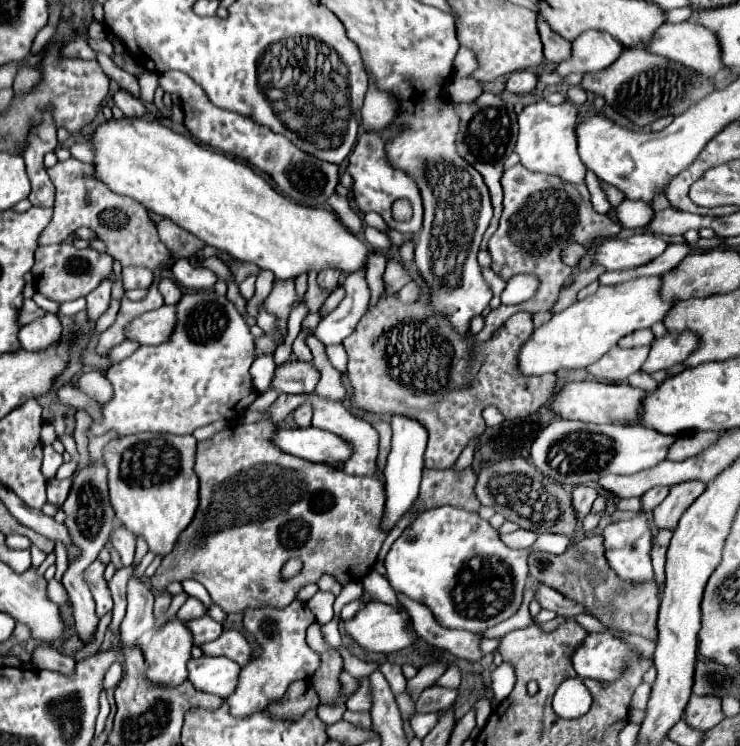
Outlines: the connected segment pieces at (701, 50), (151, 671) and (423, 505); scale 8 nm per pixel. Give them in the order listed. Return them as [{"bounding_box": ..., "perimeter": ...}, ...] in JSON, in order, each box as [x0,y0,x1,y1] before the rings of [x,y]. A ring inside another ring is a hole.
[{"bounding_box":[647,20,723,76],"perimeter":[[[687,20],[681,24],[661,24],[647,44],[647,50],[671,62],[683,64],[685,68],[703,76],[711,76],[723,68],[723,64],[719,64],[719,42],[715,40],[715,36],[711,36],[711,32],[707,32],[707,28],[695,24],[695,20]]]},{"bounding_box":[143,616,191,684],"perimeter":[[[177,616],[157,626],[143,650],[147,676],[157,684],[181,684],[187,680],[187,662],[191,658],[191,632],[185,620]]]},{"bounding_box":[377,466,481,562],"perimeter":[[[451,466],[451,468],[433,468],[433,470],[423,468],[423,480],[421,480],[419,496],[417,496],[413,508],[407,510],[407,514],[403,514],[401,520],[389,532],[389,536],[387,536],[387,540],[385,540],[385,544],[382,545],[378,554],[377,561],[384,562],[389,548],[391,548],[391,544],[401,536],[403,530],[409,528],[409,524],[415,522],[415,518],[419,518],[421,512],[427,512],[427,510],[439,508],[439,506],[455,506],[455,508],[463,508],[467,512],[475,512],[481,506],[479,500],[477,500],[477,496],[475,496],[475,490],[473,490],[475,488],[475,482],[477,482],[477,474],[471,468],[465,468],[461,474],[455,472],[455,466]]]}]

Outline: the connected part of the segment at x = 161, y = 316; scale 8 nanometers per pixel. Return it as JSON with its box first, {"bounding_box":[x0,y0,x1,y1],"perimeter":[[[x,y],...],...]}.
{"bounding_box":[125,306,175,344],"perimeter":[[[161,306],[157,310],[137,316],[125,326],[127,340],[137,344],[161,344],[175,326],[175,306]]]}

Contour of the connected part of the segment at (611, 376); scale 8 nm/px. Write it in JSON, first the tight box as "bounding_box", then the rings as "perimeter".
{"bounding_box":[587,346,649,382],"perimeter":[[[613,346],[597,362],[593,362],[591,366],[587,366],[587,372],[595,380],[623,382],[629,374],[641,370],[641,364],[645,362],[647,352],[649,352],[649,346],[629,348],[629,350],[621,348],[621,346]]]}

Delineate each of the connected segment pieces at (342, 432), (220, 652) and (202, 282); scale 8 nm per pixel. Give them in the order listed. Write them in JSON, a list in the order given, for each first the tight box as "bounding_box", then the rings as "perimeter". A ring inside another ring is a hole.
[{"bounding_box":[309,394,383,480],"perimeter":[[[309,394],[309,402],[315,406],[313,426],[337,434],[339,438],[343,438],[351,446],[353,454],[345,462],[343,470],[347,474],[353,474],[353,476],[379,476],[379,480],[383,480],[383,472],[377,466],[377,446],[379,446],[377,430],[369,422],[365,422],[361,418],[355,418],[343,404],[335,404],[335,402],[329,402],[329,400],[319,400],[317,394]]]},{"bounding_box":[201,630,251,664],"perimeter":[[[225,630],[215,642],[203,644],[201,650],[205,656],[227,656],[239,664],[247,664],[251,658],[251,646],[237,630]]]},{"bounding_box":[171,258,217,290],"perimeter":[[[179,258],[171,268],[177,284],[189,290],[209,290],[217,282],[215,272],[209,268],[195,268],[187,258]]]}]

